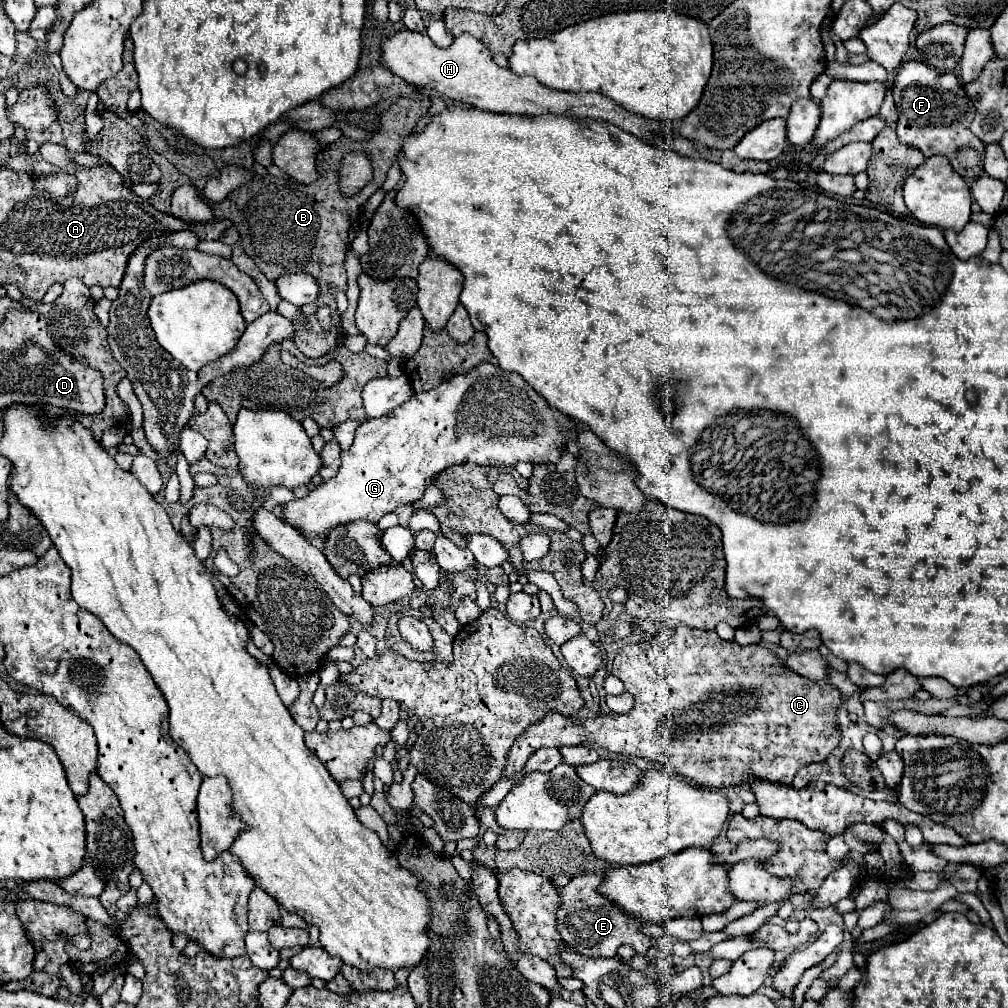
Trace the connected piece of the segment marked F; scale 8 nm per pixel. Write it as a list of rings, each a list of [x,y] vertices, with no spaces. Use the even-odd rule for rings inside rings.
[[[915,60],[903,62],[893,80],[893,100],[899,112],[897,140],[901,144],[917,148],[925,158],[935,154],[947,156],[953,170],[963,178],[971,180],[981,176],[985,144],[969,130],[975,106],[955,74],[935,72],[935,68]]]

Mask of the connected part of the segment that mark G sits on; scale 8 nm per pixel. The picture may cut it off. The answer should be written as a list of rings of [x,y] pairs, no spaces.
[[[483,362],[473,368],[467,376],[455,376],[429,392],[413,394],[405,404],[391,410],[381,418],[367,418],[359,424],[355,442],[347,452],[341,452],[341,468],[335,478],[319,484],[307,498],[293,500],[285,504],[283,518],[293,524],[293,528],[325,538],[325,534],[339,526],[355,520],[379,522],[387,512],[393,512],[401,504],[411,504],[423,496],[423,486],[437,472],[463,462],[475,462],[483,466],[507,468],[517,462],[531,464],[557,464],[561,452],[567,448],[569,440],[577,440],[579,432],[585,430],[583,424],[575,424],[563,412],[551,408],[543,396],[539,396],[519,374],[505,372],[493,362]]]

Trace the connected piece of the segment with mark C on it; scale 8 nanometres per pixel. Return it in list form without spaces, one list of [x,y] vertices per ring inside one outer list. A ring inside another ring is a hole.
[[[679,626],[679,628],[663,628],[657,630],[651,638],[647,638],[641,644],[633,644],[633,646],[623,646],[619,650],[619,654],[613,660],[613,668],[611,674],[617,676],[623,682],[625,691],[635,698],[635,704],[631,708],[631,712],[627,714],[607,714],[607,716],[595,716],[595,718],[587,718],[579,724],[575,724],[571,718],[559,714],[559,712],[549,712],[541,722],[531,724],[527,730],[523,730],[523,734],[513,742],[509,754],[507,754],[507,768],[501,772],[501,778],[513,778],[515,774],[519,774],[525,768],[525,762],[529,760],[529,756],[545,746],[575,746],[575,744],[597,744],[601,748],[607,748],[611,752],[621,752],[621,754],[631,754],[631,756],[641,756],[641,758],[649,758],[653,762],[665,764],[669,768],[675,768],[675,772],[695,780],[701,786],[709,786],[709,788],[727,788],[727,786],[737,786],[743,782],[747,772],[757,774],[763,780],[771,780],[771,782],[779,782],[779,784],[791,784],[795,774],[799,772],[799,768],[809,766],[813,762],[823,762],[827,760],[827,756],[839,746],[841,742],[841,728],[839,728],[839,720],[837,720],[837,710],[841,706],[841,694],[835,686],[831,686],[829,682],[811,682],[795,672],[791,672],[791,668],[787,668],[781,658],[777,658],[777,654],[773,654],[771,650],[763,648],[763,646],[739,646],[737,642],[725,642],[717,636],[717,632],[713,630],[697,630],[697,628],[689,628],[689,626]],[[697,726],[717,726],[715,730],[705,730],[699,732]]]

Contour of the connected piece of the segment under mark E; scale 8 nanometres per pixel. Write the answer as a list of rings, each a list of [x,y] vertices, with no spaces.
[[[583,874],[569,880],[565,888],[561,888],[561,904],[557,910],[557,930],[561,940],[569,944],[575,952],[591,958],[615,958],[617,948],[629,944],[639,952],[639,928],[641,922],[627,916],[623,910],[615,908],[607,898],[599,896],[597,886],[601,884],[603,876],[597,874]]]

